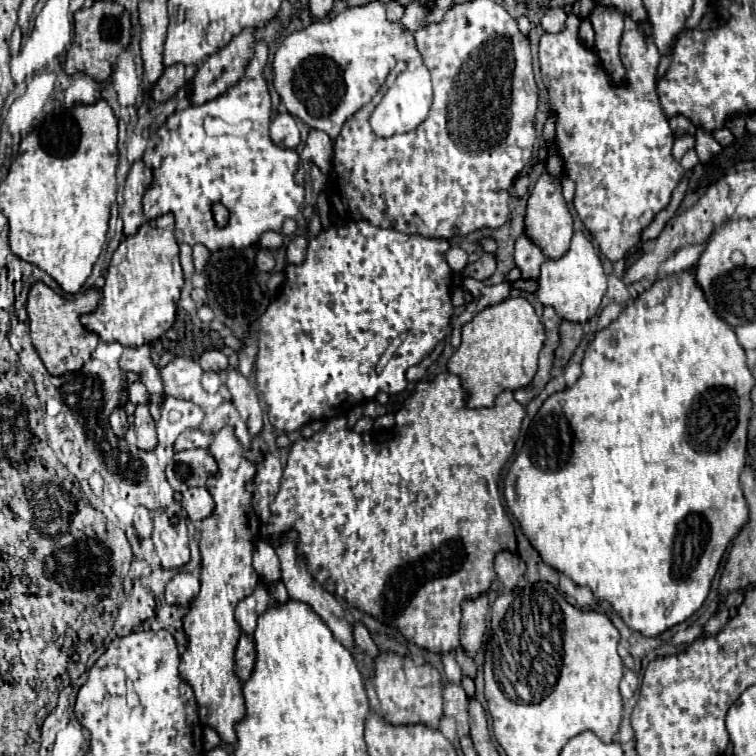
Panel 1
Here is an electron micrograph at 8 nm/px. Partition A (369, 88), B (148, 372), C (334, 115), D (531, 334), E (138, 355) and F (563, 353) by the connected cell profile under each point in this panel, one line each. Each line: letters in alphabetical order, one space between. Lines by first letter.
A C
B E
D
F

